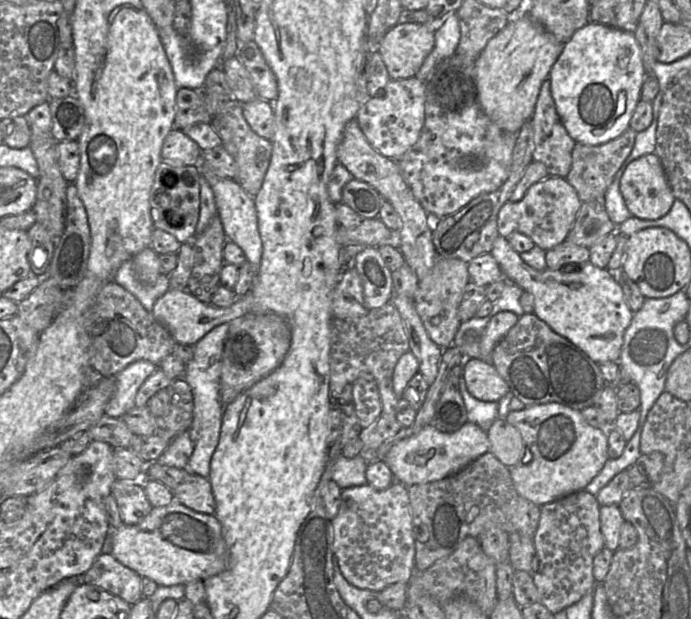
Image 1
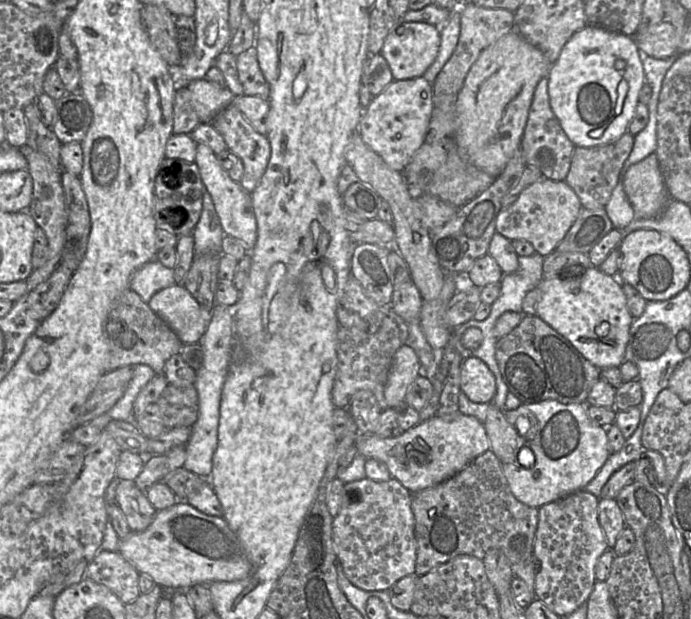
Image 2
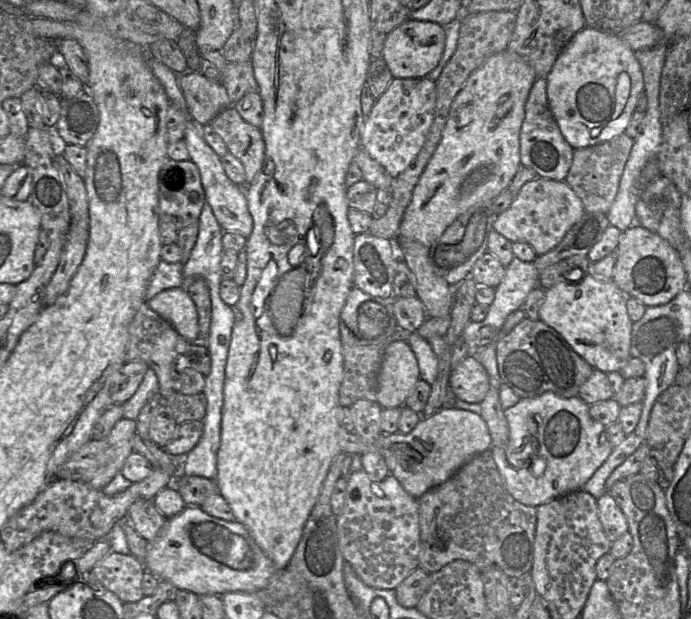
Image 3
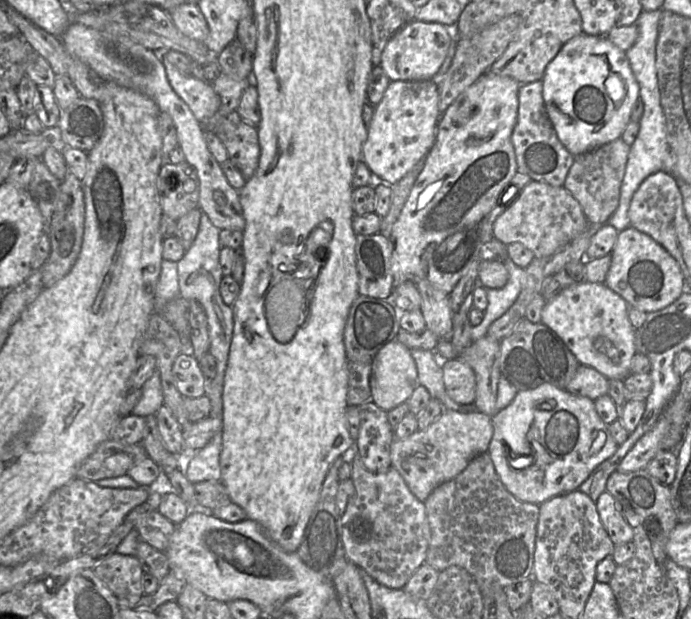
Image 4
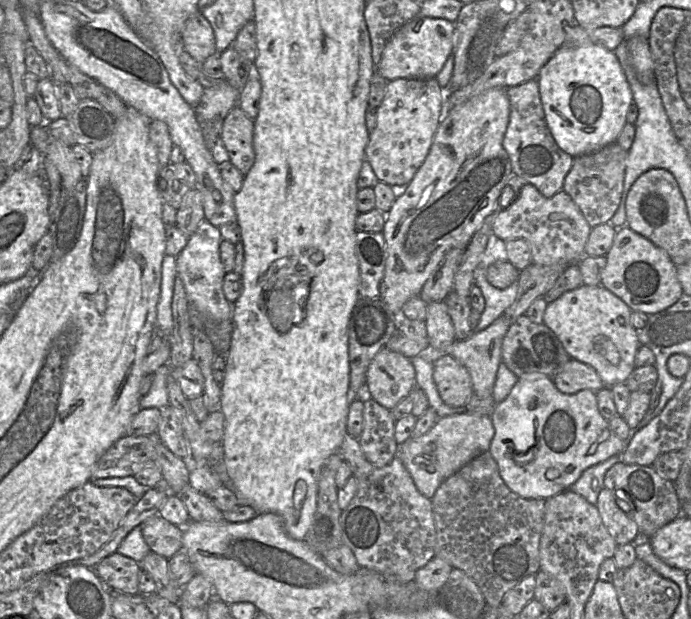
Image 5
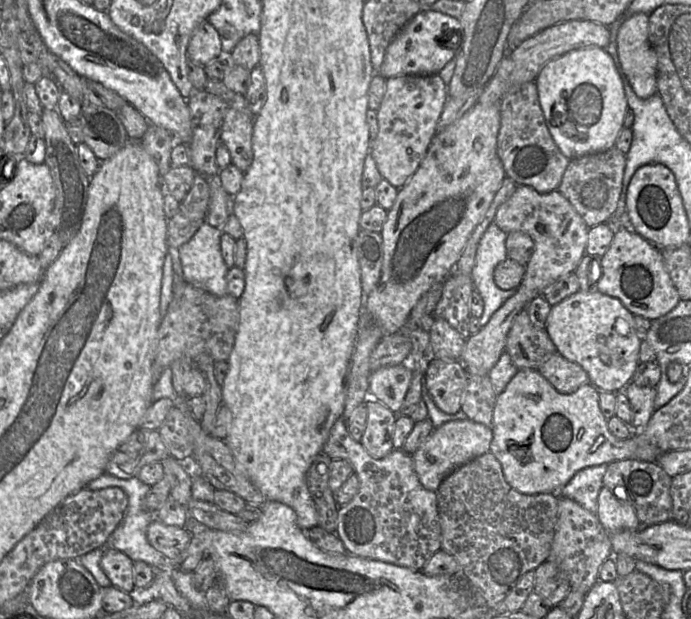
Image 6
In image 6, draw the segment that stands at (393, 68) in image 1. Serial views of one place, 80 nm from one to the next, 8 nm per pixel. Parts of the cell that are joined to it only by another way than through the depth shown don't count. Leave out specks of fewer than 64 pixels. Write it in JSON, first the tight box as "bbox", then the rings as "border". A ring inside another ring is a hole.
{"bbox":[377,9,461,79],"border":[[[423,9],[390,42],[377,73],[385,79],[400,75],[437,74],[454,59],[461,43],[459,19],[439,11]]]}

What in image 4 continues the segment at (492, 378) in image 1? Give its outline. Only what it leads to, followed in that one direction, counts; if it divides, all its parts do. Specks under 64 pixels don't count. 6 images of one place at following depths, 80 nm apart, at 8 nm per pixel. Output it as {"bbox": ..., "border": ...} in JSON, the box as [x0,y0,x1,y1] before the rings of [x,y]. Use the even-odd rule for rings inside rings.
{"bbox":[442,359,476,404],"border":[[[462,359],[442,361],[443,381],[447,395],[457,404],[473,404],[476,398],[474,370]]]}

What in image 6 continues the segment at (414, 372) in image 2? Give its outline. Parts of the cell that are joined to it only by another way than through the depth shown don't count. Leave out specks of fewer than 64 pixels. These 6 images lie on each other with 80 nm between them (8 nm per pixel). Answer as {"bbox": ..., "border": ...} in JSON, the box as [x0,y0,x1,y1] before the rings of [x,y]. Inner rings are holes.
{"bbox":[369,362,412,413],"border":[[[412,362],[385,366],[370,373],[369,397],[378,398],[392,412],[398,413],[411,383]]]}

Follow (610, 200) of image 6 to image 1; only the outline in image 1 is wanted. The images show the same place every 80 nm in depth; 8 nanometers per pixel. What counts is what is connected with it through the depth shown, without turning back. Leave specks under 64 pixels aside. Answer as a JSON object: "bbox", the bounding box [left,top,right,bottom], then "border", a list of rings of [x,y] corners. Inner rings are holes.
{"bbox":[565,127,636,202],"border":[[[628,127],[620,136],[603,144],[575,144],[572,151],[571,168],[565,178],[574,187],[582,202],[588,202],[606,194],[617,171],[630,154],[636,134],[635,130]]]}

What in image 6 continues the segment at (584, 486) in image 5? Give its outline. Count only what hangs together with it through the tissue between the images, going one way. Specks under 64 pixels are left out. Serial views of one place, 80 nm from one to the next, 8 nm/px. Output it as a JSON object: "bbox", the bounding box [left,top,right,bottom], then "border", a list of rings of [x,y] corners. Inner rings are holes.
{"bbox":[557,464,608,514],"border":[[[608,464],[591,466],[578,471],[557,495],[576,501],[591,513],[597,514],[598,495]]]}

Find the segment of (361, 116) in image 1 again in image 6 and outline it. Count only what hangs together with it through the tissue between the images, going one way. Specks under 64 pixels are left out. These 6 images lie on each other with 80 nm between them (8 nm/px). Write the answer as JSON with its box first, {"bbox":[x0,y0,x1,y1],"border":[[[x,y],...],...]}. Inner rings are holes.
{"bbox":[369,73,447,189],"border":[[[438,73],[400,75],[386,80],[386,91],[377,111],[378,134],[371,141],[369,153],[373,157],[382,178],[394,187],[400,189],[404,186],[420,166],[434,135],[438,132],[438,121],[447,98],[447,86]]]}

